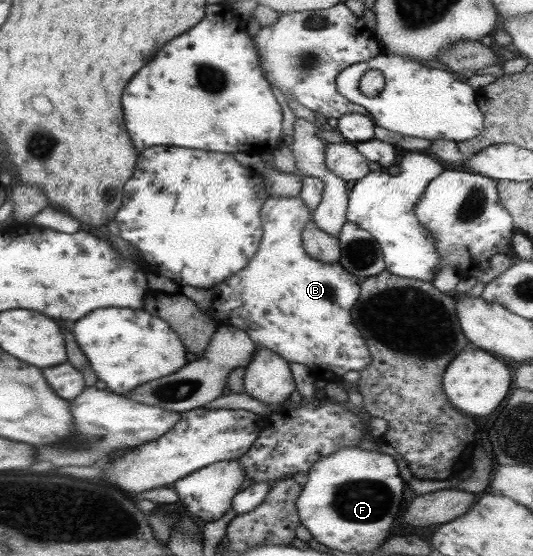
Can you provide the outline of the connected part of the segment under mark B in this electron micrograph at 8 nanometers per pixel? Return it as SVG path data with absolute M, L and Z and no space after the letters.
M298 195L267 198L260 209L262 236L255 257L243 267L243 271L211 287L215 293L211 306L203 313L217 326L229 325L245 331L255 345L266 347L288 363L305 365L315 381L333 382L340 380L347 371L361 371L367 367L371 356L359 330L350 321L350 311L359 297L358 279L338 263L321 263L305 254L301 232L311 214Z

